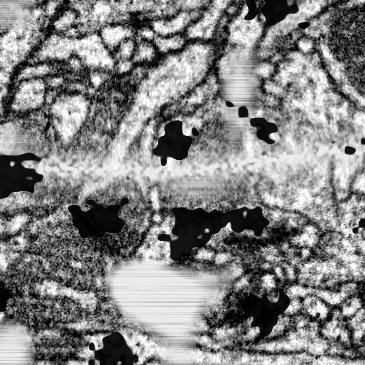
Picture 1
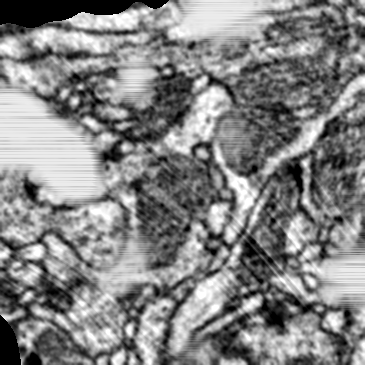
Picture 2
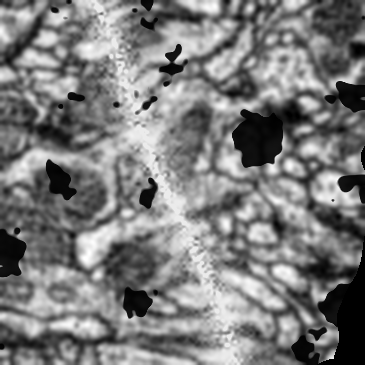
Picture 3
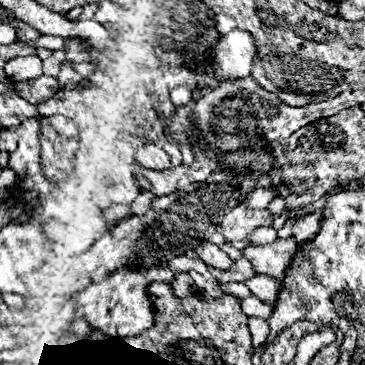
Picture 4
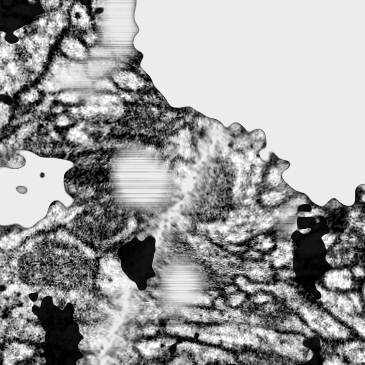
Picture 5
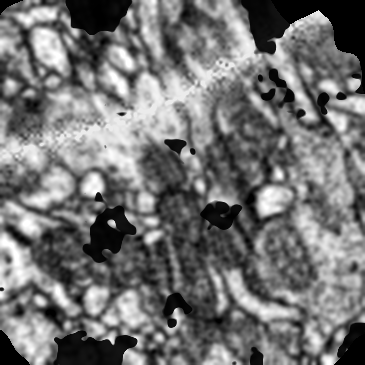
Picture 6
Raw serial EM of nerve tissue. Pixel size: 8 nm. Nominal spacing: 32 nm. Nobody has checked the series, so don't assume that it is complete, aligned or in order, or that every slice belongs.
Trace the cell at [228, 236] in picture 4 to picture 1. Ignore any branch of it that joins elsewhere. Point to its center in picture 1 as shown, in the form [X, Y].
[67, 116]

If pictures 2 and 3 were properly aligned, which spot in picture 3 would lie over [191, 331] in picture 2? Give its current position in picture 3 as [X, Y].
[199, 27]

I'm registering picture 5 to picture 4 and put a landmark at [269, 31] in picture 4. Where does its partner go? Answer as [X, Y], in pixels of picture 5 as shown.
[91, 303]

